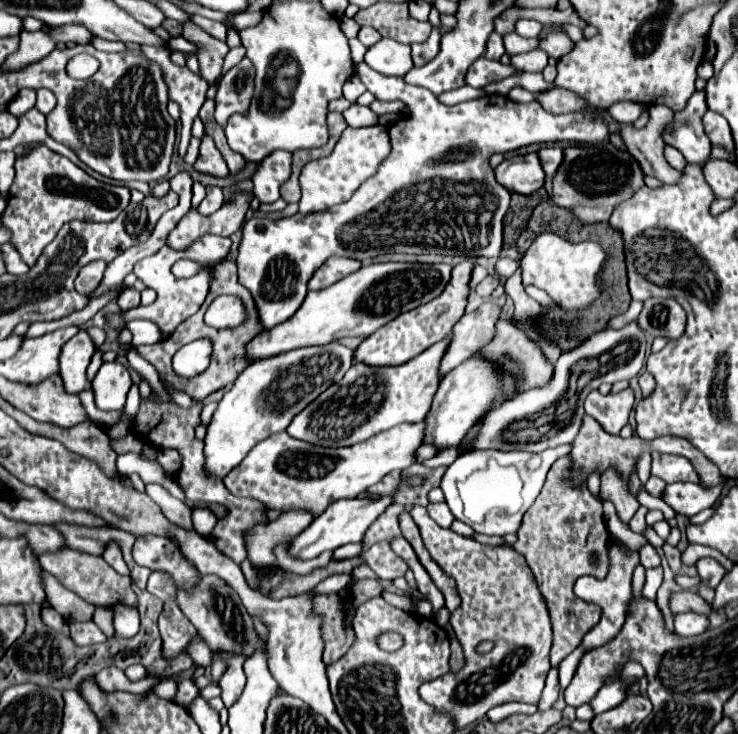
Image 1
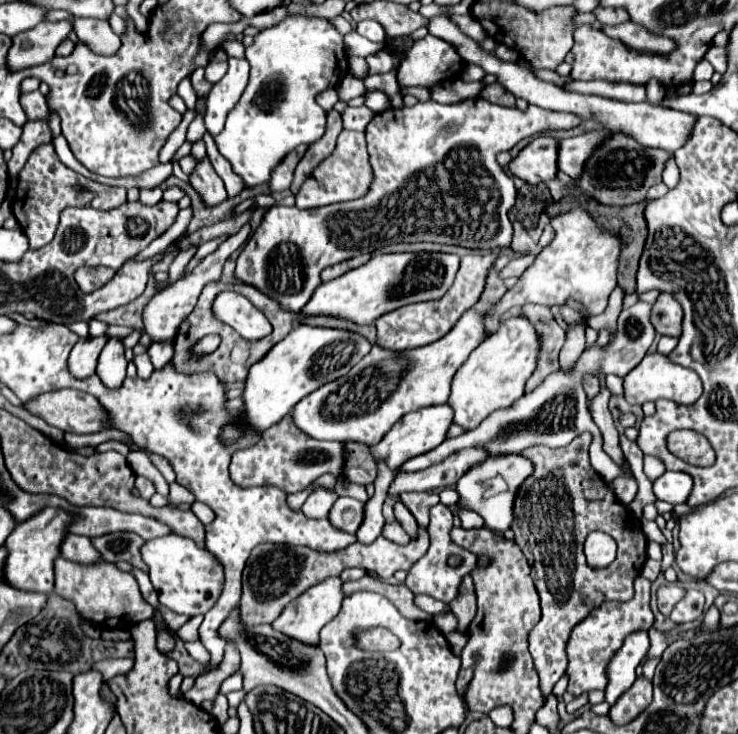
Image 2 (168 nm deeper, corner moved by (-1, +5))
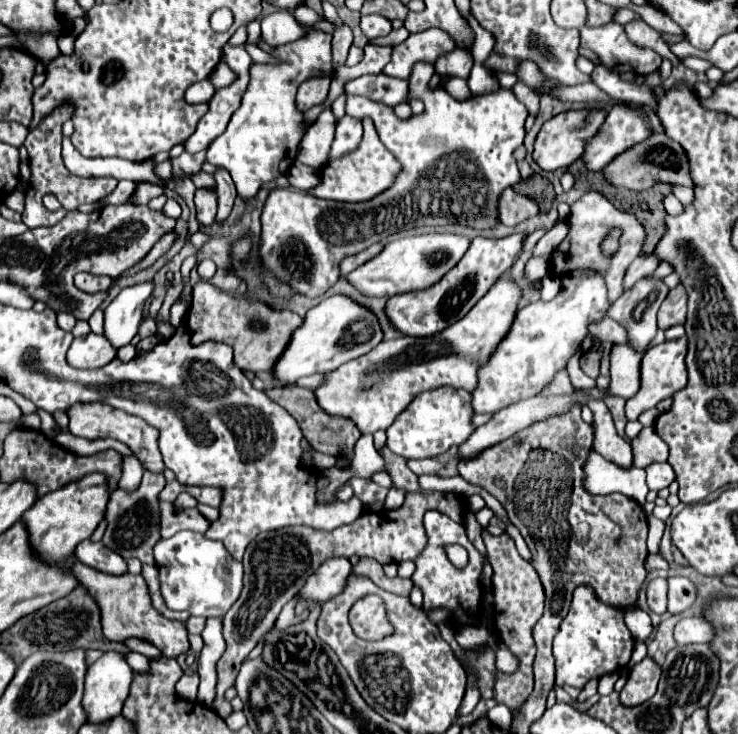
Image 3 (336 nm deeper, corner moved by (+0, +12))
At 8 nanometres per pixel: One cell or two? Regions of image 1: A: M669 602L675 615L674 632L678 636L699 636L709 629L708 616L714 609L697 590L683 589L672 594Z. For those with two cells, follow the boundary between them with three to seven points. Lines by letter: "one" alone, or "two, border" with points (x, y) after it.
A: two, border (675, 615), (682, 611), (692, 610), (707, 616)

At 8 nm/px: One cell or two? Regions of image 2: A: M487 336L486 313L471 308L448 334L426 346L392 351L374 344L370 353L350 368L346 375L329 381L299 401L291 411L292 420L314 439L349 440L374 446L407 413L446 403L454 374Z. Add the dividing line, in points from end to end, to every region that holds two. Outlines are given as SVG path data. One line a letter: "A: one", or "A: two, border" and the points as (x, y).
A: one

